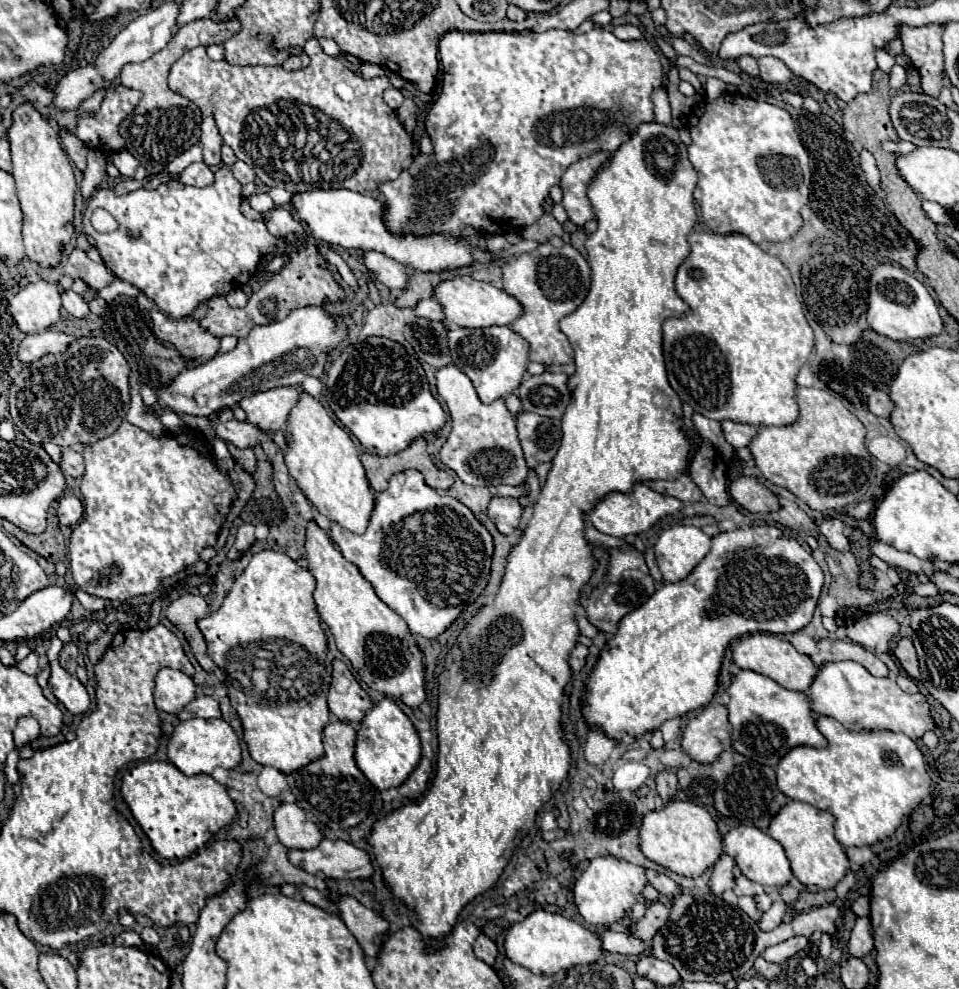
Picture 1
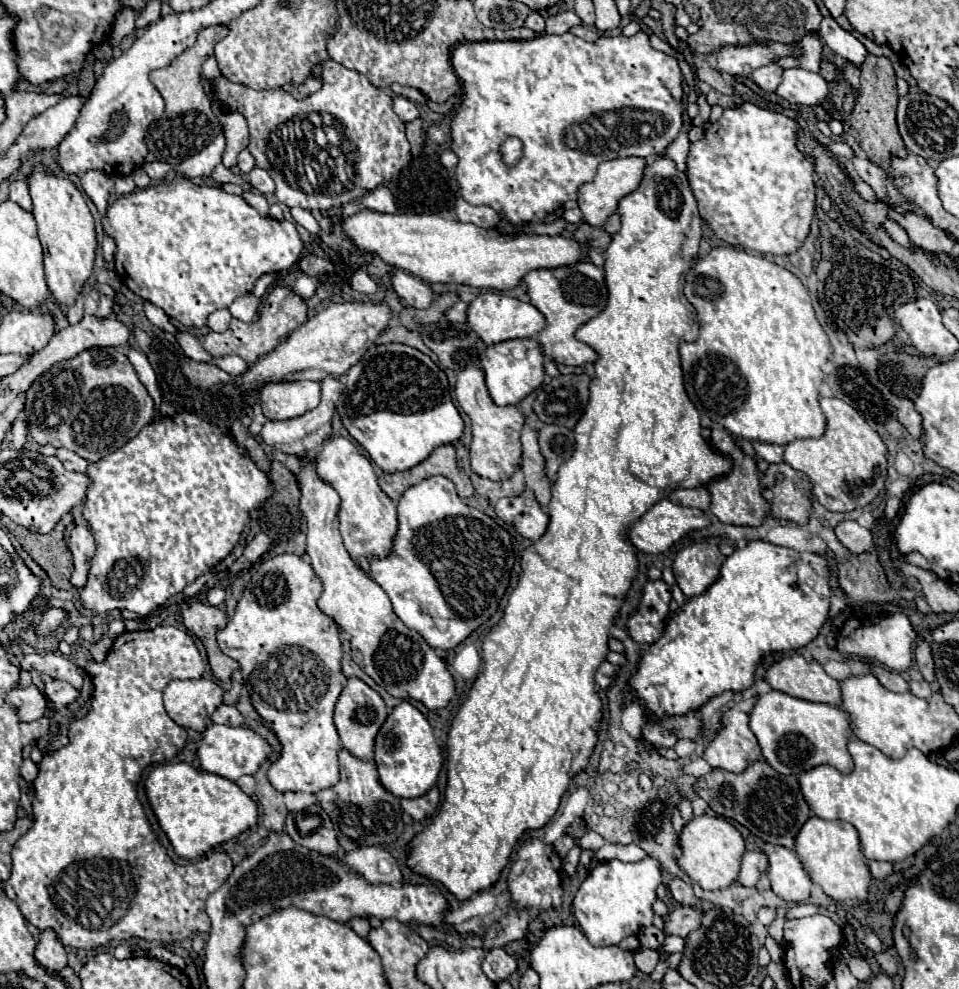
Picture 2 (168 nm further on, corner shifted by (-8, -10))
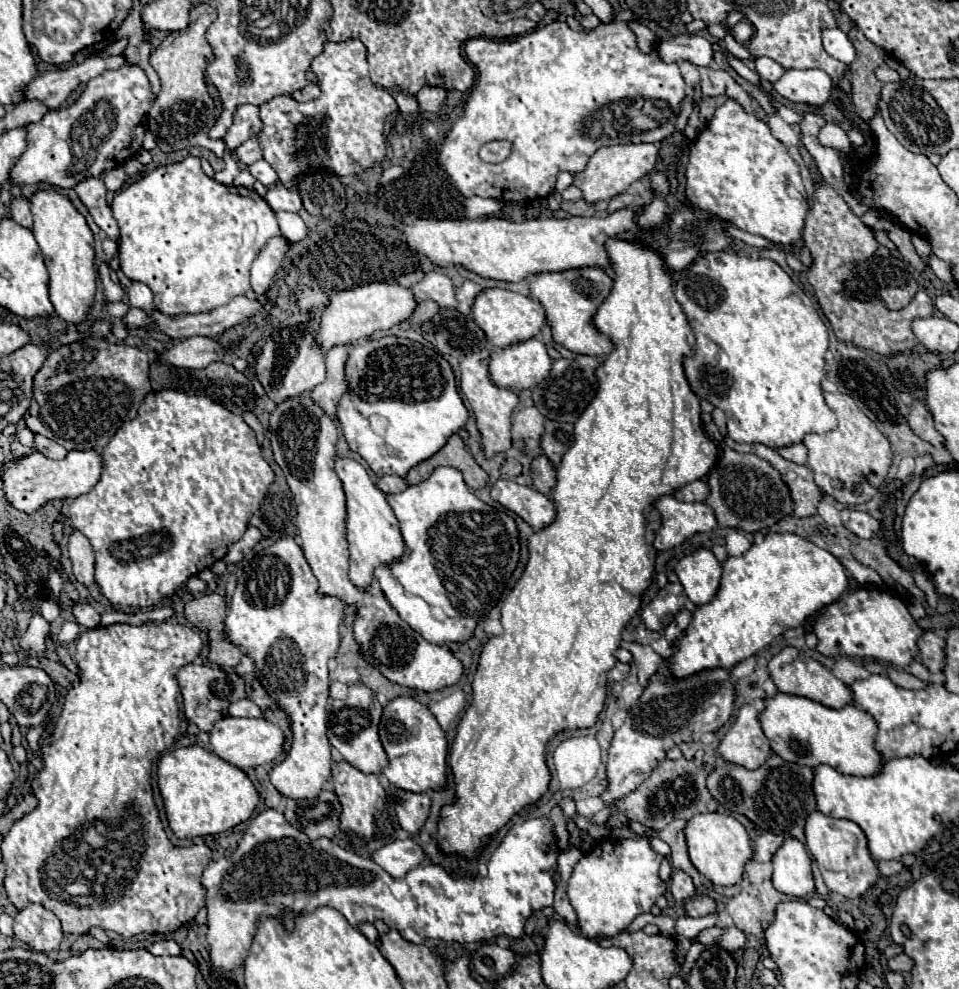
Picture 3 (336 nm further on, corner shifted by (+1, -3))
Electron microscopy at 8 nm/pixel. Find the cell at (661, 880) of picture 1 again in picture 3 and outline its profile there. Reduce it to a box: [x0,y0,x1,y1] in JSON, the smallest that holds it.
[670,871,696,901]

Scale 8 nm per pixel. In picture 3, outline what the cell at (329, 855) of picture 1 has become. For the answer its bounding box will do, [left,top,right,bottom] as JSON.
[372,837,426,879]

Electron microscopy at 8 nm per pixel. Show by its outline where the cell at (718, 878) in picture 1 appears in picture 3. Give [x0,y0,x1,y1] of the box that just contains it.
[754,833,784,861]

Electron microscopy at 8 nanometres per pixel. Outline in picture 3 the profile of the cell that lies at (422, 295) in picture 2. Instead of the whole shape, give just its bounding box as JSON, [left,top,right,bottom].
[412,273,458,309]

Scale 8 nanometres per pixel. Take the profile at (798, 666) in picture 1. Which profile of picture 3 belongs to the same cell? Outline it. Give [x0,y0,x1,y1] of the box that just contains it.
[768,647,852,709]

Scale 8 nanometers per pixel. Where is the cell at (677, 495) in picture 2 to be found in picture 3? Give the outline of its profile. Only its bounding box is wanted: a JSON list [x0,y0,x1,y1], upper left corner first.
[674,481,710,501]

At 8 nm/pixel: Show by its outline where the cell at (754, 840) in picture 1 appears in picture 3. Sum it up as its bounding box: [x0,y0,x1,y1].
[772,837,816,897]

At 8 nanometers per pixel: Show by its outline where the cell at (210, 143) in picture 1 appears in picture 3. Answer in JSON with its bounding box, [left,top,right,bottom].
[224,105,262,151]

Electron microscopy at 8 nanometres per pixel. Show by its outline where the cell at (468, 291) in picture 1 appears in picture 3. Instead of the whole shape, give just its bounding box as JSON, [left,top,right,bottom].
[472,289,546,349]

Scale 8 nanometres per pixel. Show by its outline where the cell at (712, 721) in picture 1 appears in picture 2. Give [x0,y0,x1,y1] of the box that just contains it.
[703,710,761,772]

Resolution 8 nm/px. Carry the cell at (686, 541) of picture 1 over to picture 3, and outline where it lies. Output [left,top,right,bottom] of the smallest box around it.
[674,549,722,605]

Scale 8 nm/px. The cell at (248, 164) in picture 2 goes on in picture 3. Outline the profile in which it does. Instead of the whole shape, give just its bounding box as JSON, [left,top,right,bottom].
[236,139,262,165]

